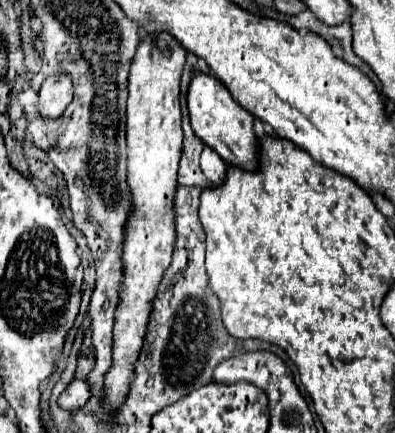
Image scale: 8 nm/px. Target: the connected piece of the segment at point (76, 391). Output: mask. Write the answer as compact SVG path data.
M73 380L63 394L59 396L59 408L63 410L79 410L89 398L89 388L85 380Z

